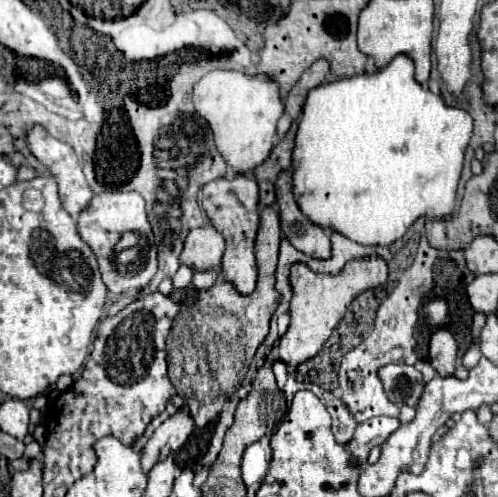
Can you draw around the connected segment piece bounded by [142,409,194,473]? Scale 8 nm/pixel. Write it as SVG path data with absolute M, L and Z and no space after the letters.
M178 409L174 417L164 421L154 431L150 441L142 449L142 471L148 473L158 461L166 459L176 449L180 449L186 443L186 439L190 437L192 431L194 431L192 417L186 415L184 409Z

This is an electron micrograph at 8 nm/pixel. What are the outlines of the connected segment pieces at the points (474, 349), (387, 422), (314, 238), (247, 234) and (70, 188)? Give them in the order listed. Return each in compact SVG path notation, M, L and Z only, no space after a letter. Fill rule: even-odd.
M474 343L466 353L464 353L464 357L462 357L462 367L466 367L466 369L472 369L478 361L480 361L480 357L482 357L482 353L480 353L480 349L478 349L478 345L480 343Z
M372 417L370 421L364 421L356 427L354 437L348 443L350 449L350 463L352 465L366 465L368 453L374 445L382 445L386 437L400 427L398 419L392 417Z
M286 169L278 175L274 185L282 235L304 255L316 259L330 257L330 237L322 227L316 227L308 217L302 215L298 209L294 195L292 195L292 171Z
M252 173L236 175L234 179L216 179L202 187L202 199L198 193L198 203L206 211L214 229L224 237L226 249L222 255L220 275L224 281L232 283L240 295L250 295L256 287L256 261L254 261L254 239L258 231L258 183Z
M34 125L28 135L26 135L26 143L28 143L28 149L30 153L50 169L50 173L56 177L58 181L58 187L60 187L60 201L64 205L64 209L76 217L86 205L90 205L90 197L94 197L92 189L86 185L86 179L84 179L84 173L82 173L82 165L74 153L74 149L64 143L64 141L58 141L54 139L42 125Z

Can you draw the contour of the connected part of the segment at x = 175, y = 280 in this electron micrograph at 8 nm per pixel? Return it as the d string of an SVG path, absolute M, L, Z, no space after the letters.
M182 265L182 267L172 275L172 285L174 285L176 289L184 289L184 287L188 287L188 285L192 283L192 275L194 275L194 271L192 271L190 267Z

